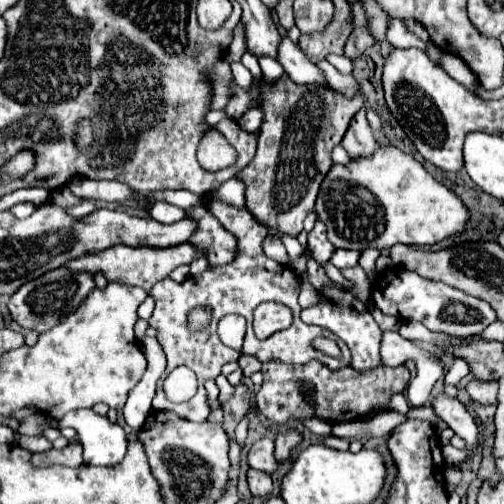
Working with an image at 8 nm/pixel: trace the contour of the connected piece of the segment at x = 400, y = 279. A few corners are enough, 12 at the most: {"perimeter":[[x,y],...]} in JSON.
{"perimeter":[[404,267],[382,271],[384,315],[454,337],[496,321],[486,301]]}

